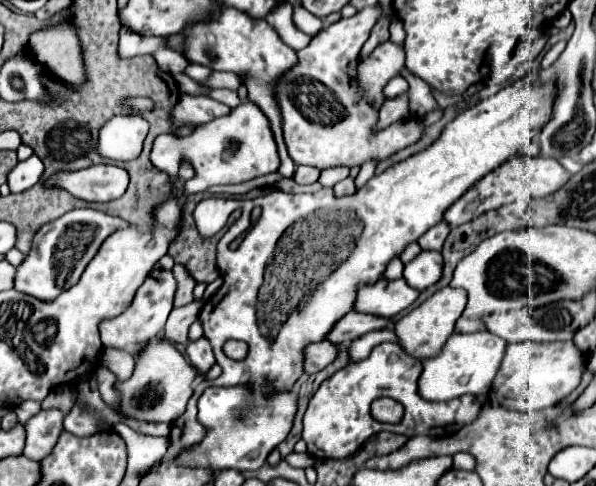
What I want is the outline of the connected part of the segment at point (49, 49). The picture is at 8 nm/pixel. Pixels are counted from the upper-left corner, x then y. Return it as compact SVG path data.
M61 23L61 27L47 27L45 31L37 31L29 41L29 49L33 49L35 59L69 83L81 83L83 77L83 53L73 35L73 25Z

